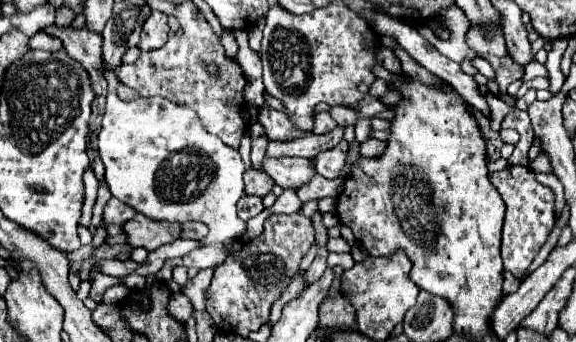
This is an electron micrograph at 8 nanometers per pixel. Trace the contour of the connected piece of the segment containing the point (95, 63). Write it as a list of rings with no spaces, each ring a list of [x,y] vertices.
[[[44,28],[48,34],[60,38],[64,42],[66,54],[82,64],[82,68],[90,76],[90,84],[94,88],[94,102],[92,102],[92,116],[90,116],[90,138],[92,142],[98,140],[100,122],[104,116],[104,102],[106,102],[106,80],[102,74],[102,38],[88,28],[70,30],[70,28]]]

